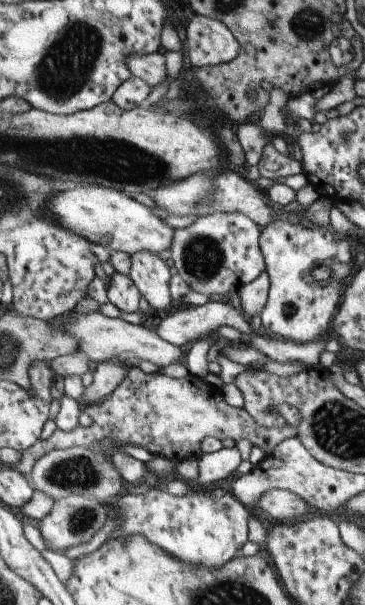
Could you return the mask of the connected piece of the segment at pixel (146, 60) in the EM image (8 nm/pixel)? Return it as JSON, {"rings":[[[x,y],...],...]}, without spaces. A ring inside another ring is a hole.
{"rings":[[[160,53],[129,56],[125,65],[133,78],[143,80],[150,88],[167,79],[165,57]]]}

